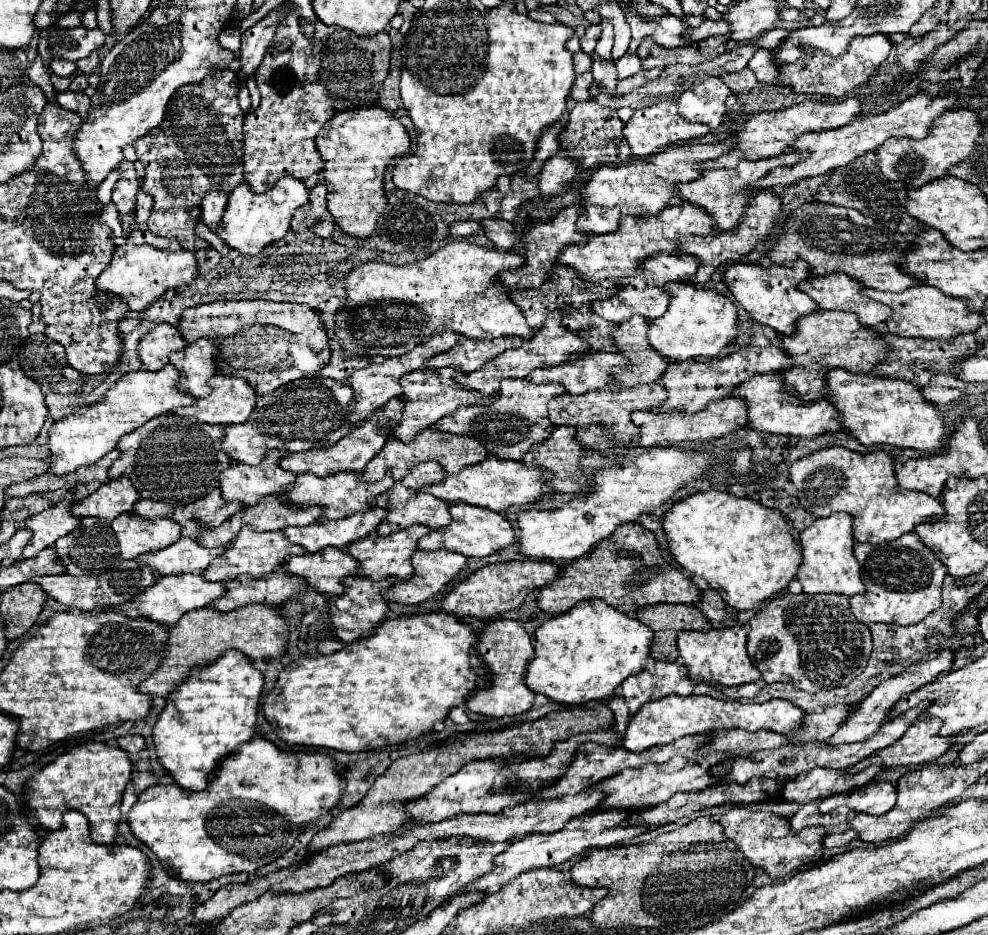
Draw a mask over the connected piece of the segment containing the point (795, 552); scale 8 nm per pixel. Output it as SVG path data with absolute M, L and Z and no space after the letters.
M709 489L677 501L665 513L663 527L669 539L669 549L673 557L681 563L681 567L685 567L691 575L703 577L709 583L709 587L719 591L725 603L737 611L757 609L773 595L785 591L803 563L799 543L791 535L787 519L779 515L777 509L769 509L753 499L735 497L727 491Z

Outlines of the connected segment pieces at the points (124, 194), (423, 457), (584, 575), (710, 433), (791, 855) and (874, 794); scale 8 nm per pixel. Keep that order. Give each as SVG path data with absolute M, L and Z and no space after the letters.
M123 159L119 163L119 181L115 183L113 189L113 203L117 205L119 213L121 213L121 225L127 231L135 229L135 195L139 191L139 181L137 181L137 173L133 169L133 163L129 163L127 159Z
M427 429L427 431L421 431L419 435L415 435L415 439L411 443L403 443L401 439L395 439L395 437L387 439L383 451L379 451L379 455L375 455L375 459L371 459L371 463L367 463L367 467L363 471L365 471L367 481L379 481L379 479L383 479L385 469L391 467L393 477L399 481L407 475L407 471L413 465L419 465L425 461L437 461L445 467L447 473L455 475L461 471L461 467L471 467L475 463L481 463L483 459L491 459L491 457L495 457L495 455L489 453L485 449L485 445L481 441L477 441L475 437L459 437L459 435Z
M627 523L621 525L619 531L615 531L615 535L603 543L599 543L591 553L579 557L577 561L569 563L563 567L565 573L561 573L553 583L545 585L539 589L539 597L537 597L537 605L551 615L559 615L565 613L569 609L573 609L579 601L593 601L593 599L601 599L605 603L609 603L611 607L619 609L621 613L633 617L637 613L637 609L645 607L645 605L655 605L655 603L687 603L687 605L697 605L701 599L701 589L691 581L691 577L687 577L683 571L671 567L663 557L661 551L655 543L655 535L645 529L639 523Z
M727 397L721 401L709 403L703 411L699 413L683 413L683 411L671 411L671 413L651 413L651 411L635 411L633 413L633 423L641 427L641 435L637 439L639 445L651 447L651 445L677 445L681 441L709 441L709 439L719 439L731 431L737 431L747 425L747 403L743 399Z
M749 807L729 809L725 815L721 815L719 823L726 838L739 847L745 859L753 867L763 869L771 879L783 879L785 875L791 875L803 867L817 865L823 857L823 827L807 827L801 833L793 833L787 817L779 817L771 811L753 811Z
M869 783L867 787L849 793L849 795L837 795L823 799L818 804L820 813L825 814L839 806L847 805L849 809L865 815L885 815L893 809L897 799L895 785L893 783Z

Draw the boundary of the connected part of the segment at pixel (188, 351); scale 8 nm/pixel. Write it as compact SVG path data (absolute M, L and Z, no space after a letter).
M199 339L187 345L183 351L173 353L169 359L171 365L175 365L175 369L181 373L183 391L189 391L197 399L207 395L211 389L207 383L217 373L215 345L211 339Z

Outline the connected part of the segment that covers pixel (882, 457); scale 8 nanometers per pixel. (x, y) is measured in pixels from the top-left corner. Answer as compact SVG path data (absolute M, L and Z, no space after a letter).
M843 447L821 449L795 461L789 467L789 477L797 487L797 499L815 517L829 517L837 511L853 515L853 533L861 543L879 545L883 541L895 541L901 535L911 533L919 523L945 517L943 505L935 497L899 487L893 459L885 451L861 455Z

